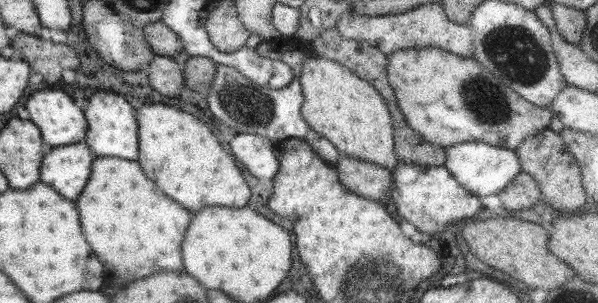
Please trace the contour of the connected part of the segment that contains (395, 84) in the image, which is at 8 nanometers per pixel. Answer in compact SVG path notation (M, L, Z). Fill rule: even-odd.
M408 48L386 55L387 81L408 127L434 147L482 142L515 150L521 141L548 127L552 112L522 99L473 57L461 58L440 48Z

